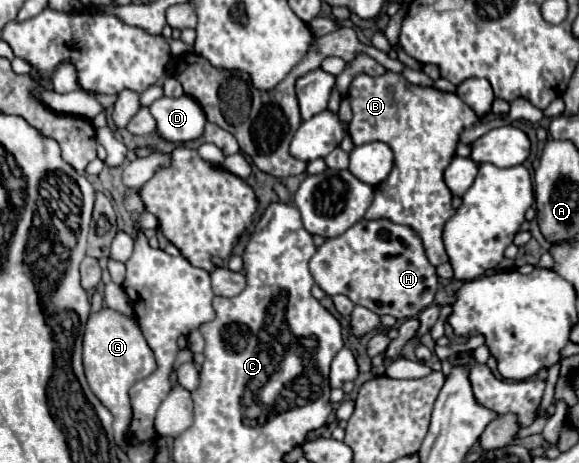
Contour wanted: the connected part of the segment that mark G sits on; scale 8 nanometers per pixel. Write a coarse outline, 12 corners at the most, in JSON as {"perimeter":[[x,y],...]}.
{"perimeter":[[109,307],[91,313],[83,367],[115,417],[131,421],[127,393],[155,357],[137,321]]}

